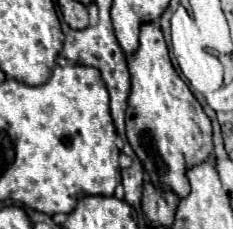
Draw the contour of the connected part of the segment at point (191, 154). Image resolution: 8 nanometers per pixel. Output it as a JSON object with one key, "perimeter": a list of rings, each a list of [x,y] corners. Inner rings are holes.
{"perimeter":[[[154,23],[142,25],[140,47],[128,57],[128,67],[132,73],[132,91],[126,109],[128,143],[138,155],[148,183],[184,199],[190,195],[186,171],[208,161],[214,149],[210,117],[202,111],[202,105],[188,85],[178,77],[164,35]]]}

